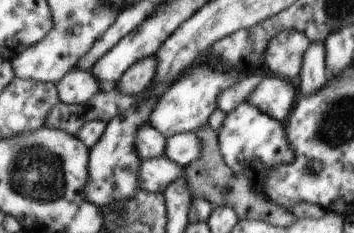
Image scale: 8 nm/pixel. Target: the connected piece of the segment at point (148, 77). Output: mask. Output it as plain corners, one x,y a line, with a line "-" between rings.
156,54
148,56
130,66
118,82
116,82
116,90
122,94
140,94
142,90
146,89
148,84
151,84
154,76
156,76

